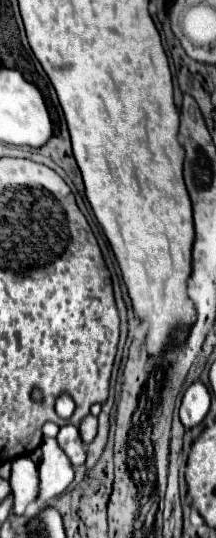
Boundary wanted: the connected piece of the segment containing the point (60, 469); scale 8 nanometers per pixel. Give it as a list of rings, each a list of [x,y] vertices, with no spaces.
[[[45,438],[41,444],[43,460],[39,464],[39,494],[37,500],[47,502],[61,494],[73,480],[73,466],[57,446],[55,438]]]

